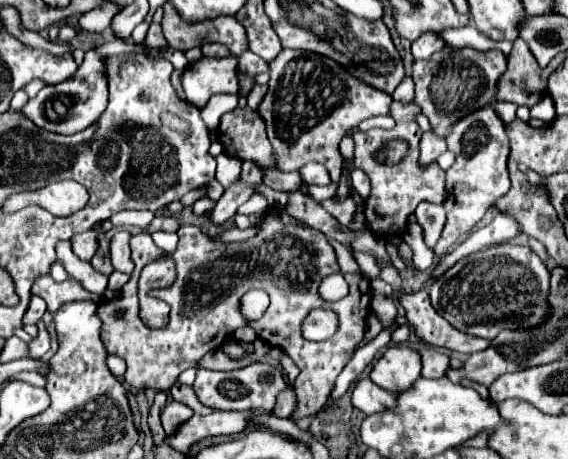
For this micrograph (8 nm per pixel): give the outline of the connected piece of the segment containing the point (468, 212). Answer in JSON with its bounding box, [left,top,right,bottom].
[436,104,510,254]

